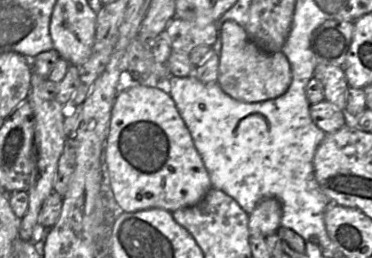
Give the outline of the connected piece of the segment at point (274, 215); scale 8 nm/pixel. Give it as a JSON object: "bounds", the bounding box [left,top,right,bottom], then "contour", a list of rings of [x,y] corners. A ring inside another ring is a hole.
{"bounds":[249,197,282,237],"contour":[[[274,197],[262,199],[249,214],[250,235],[260,235],[266,237],[276,233],[281,226],[282,205]]]}

